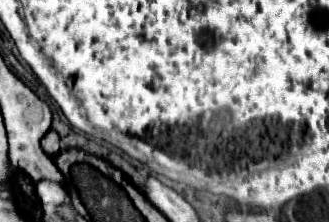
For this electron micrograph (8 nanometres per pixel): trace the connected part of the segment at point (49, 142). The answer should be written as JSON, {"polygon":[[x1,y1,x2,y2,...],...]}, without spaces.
{"polygon":[[49,131,43,139,41,139,41,149,45,151,47,157,55,159,61,153,61,145,59,145,59,135,55,131]]}

